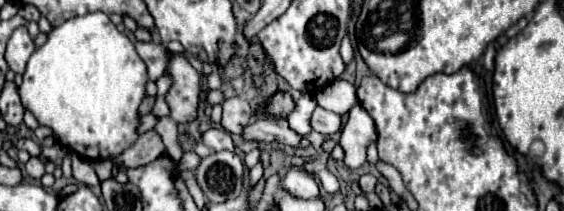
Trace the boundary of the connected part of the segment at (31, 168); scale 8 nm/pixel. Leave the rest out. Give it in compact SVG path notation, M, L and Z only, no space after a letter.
M30 157L30 161L26 163L26 173L32 179L40 179L44 175L44 163L40 157Z

